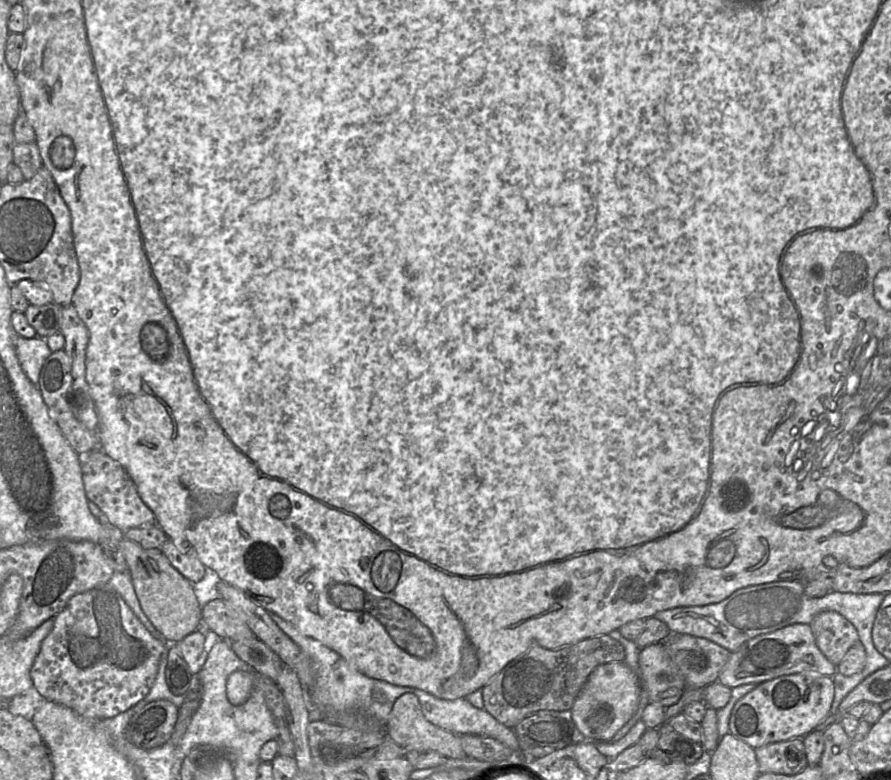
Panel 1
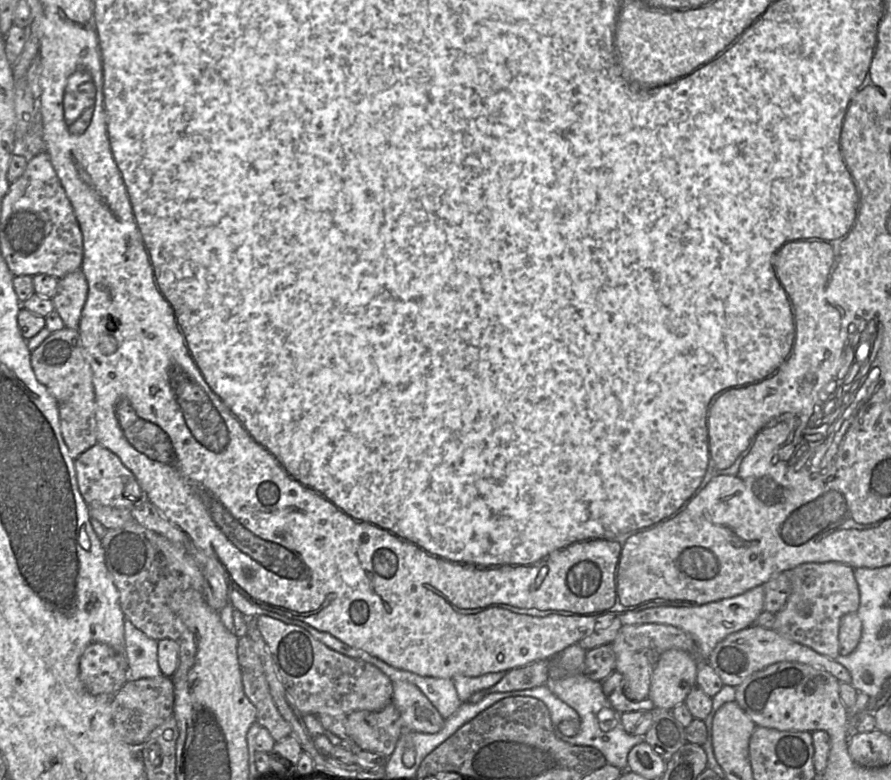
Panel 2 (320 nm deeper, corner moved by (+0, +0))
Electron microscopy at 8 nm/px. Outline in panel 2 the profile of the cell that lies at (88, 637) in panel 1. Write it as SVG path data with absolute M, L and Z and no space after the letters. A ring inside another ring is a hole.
M92 643L79 662L79 677L92 695L115 694L128 681L125 649L115 650L105 643Z

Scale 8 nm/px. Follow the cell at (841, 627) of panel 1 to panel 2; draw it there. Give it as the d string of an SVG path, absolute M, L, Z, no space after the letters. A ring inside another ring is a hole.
M839 562L804 563L789 570L792 591L784 607L775 614L772 629L780 635L807 646L819 654L835 660L839 654L840 619L845 614L857 612L860 594L854 568Z

